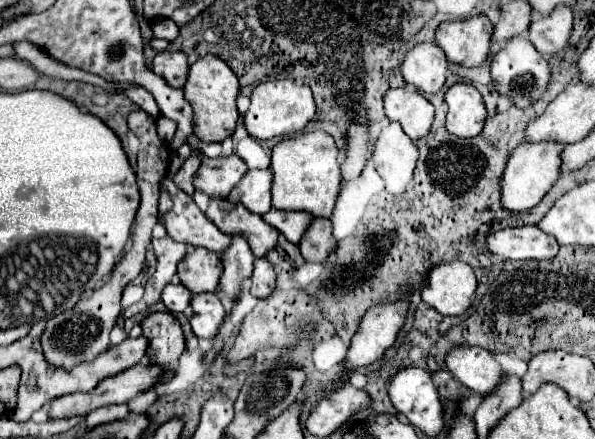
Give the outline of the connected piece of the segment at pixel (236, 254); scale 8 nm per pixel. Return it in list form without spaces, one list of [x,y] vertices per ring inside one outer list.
[[[233,234],[229,248],[223,252],[223,276],[219,280],[221,288],[235,300],[243,288],[243,280],[253,272],[253,254],[243,236]]]

